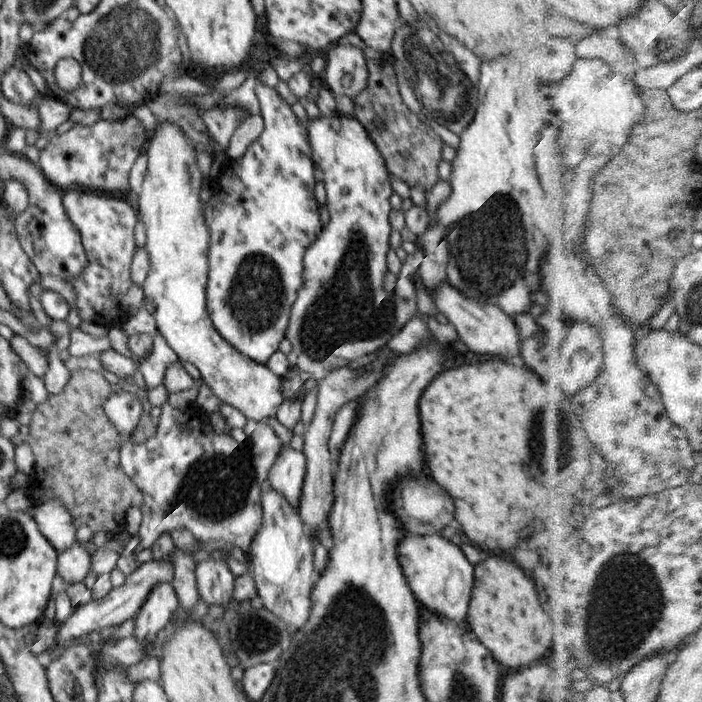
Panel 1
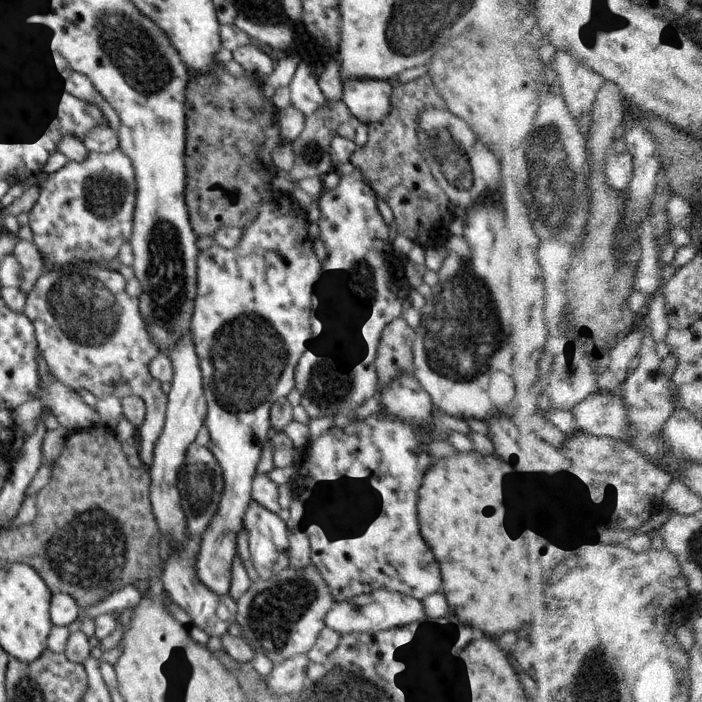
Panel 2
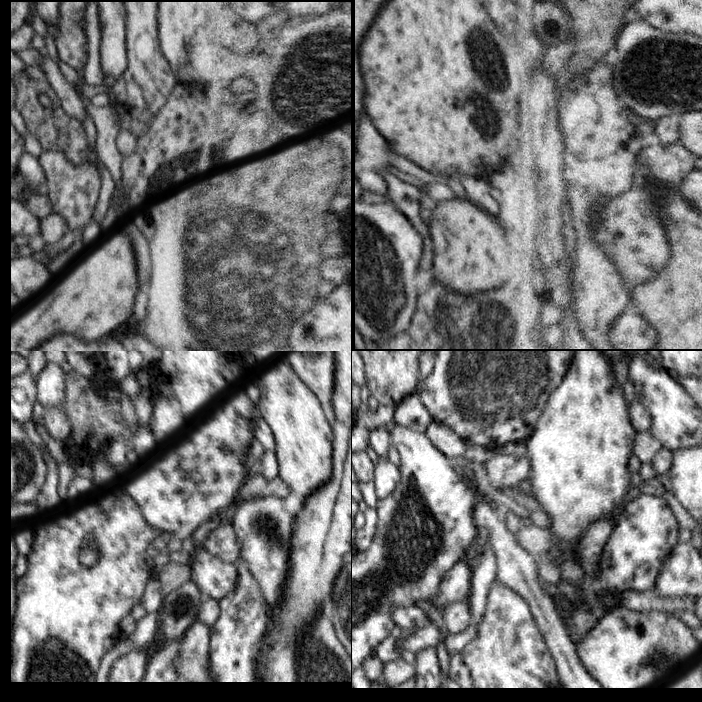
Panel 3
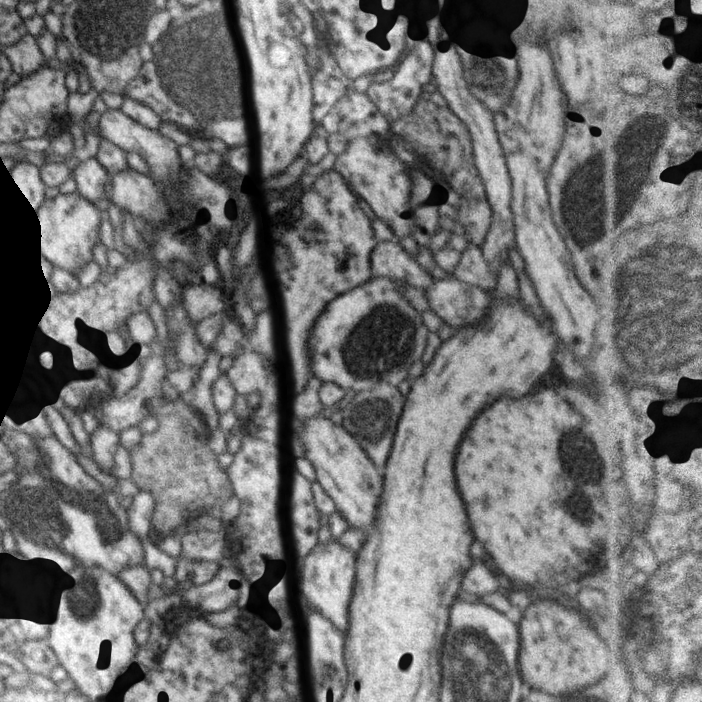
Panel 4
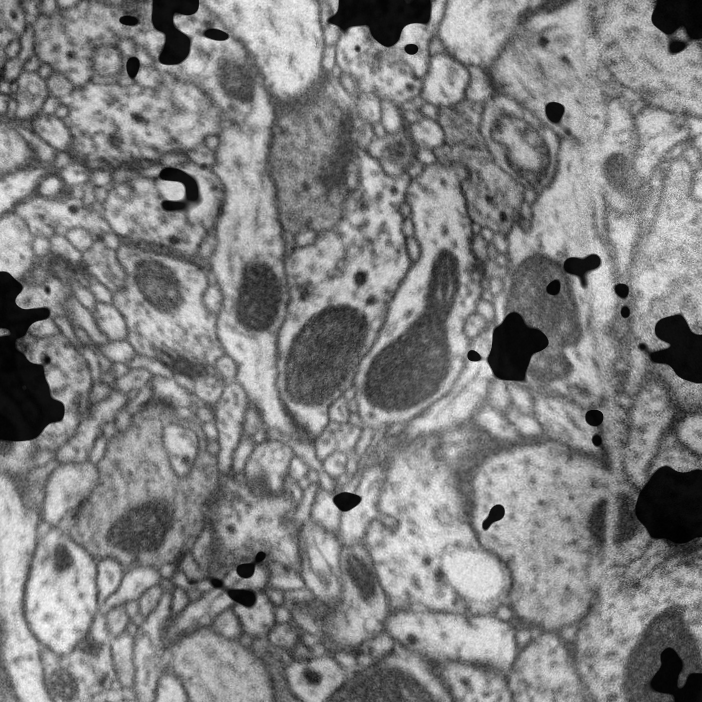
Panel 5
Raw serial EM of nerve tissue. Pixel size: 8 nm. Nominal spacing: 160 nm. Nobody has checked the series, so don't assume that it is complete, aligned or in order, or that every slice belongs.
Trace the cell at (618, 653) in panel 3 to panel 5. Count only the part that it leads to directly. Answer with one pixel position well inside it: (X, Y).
(416, 357)

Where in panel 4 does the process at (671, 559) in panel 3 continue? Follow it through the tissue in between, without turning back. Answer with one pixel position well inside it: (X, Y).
(390, 261)

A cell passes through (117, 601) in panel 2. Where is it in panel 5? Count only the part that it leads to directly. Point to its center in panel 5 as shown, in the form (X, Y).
(135, 584)

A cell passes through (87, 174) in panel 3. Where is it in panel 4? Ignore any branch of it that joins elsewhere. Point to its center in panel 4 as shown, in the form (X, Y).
(477, 216)

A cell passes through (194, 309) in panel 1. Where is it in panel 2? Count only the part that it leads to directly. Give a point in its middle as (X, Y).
(133, 66)

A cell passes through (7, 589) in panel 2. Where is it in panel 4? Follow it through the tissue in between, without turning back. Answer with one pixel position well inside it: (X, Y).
(94, 615)

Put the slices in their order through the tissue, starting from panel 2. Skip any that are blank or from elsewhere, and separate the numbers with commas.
2, 5, 1, 4, 3

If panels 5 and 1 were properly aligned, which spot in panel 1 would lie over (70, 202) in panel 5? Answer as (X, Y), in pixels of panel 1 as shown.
(21, 160)

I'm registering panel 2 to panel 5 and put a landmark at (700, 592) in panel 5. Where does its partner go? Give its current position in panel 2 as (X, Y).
(630, 590)

